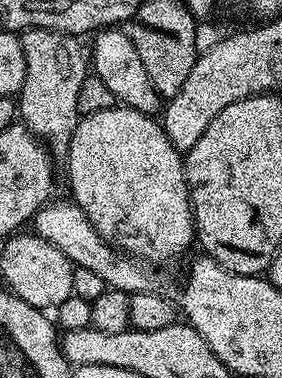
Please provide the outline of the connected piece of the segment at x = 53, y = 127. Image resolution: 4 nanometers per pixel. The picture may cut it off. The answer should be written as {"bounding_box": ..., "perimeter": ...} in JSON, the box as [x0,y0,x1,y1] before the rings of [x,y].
{"bounding_box":[17,27,89,156],"perimeter":[[[32,27],[19,35],[21,49],[25,53],[25,81],[17,96],[17,115],[24,127],[42,141],[52,156],[66,156],[73,133],[81,118],[77,109],[77,92],[81,90],[81,81],[89,73],[89,59],[80,40],[74,35],[66,35],[60,31],[50,31],[40,27]]]}

